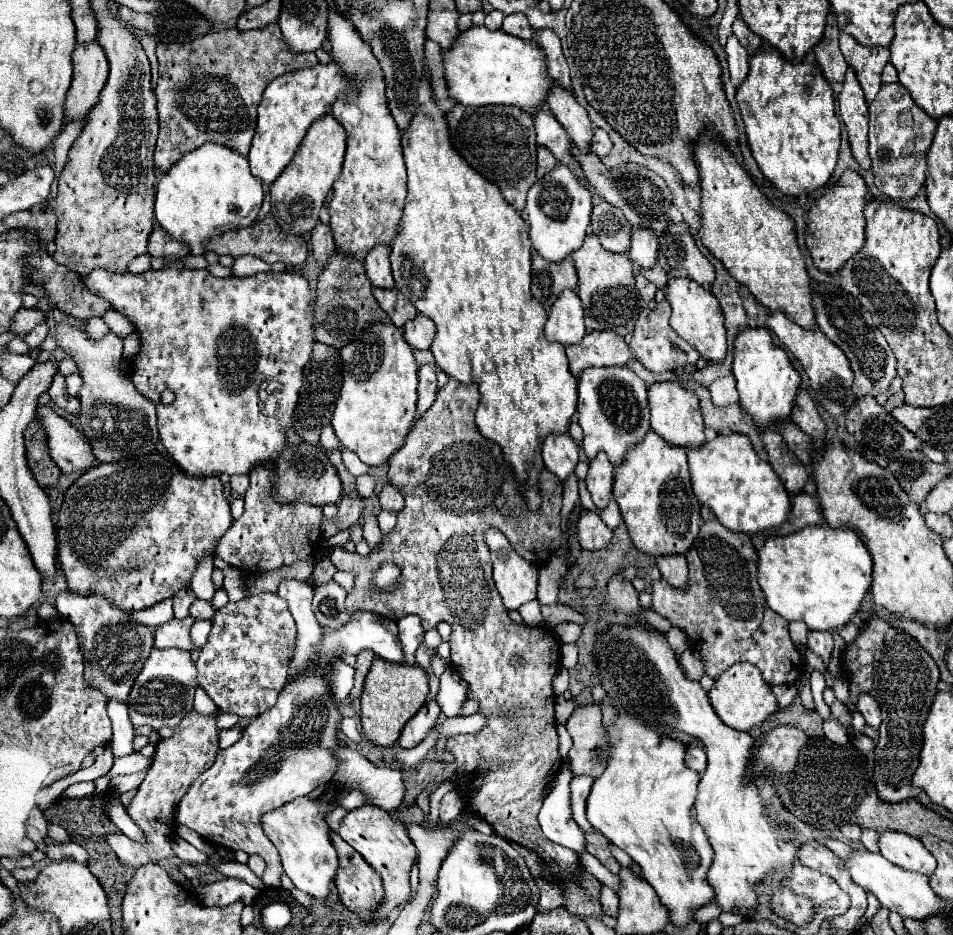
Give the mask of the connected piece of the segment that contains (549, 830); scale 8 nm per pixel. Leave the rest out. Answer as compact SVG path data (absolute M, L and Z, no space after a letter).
M563 760L561 772L557 774L553 788L543 800L543 806L539 810L539 826L541 832L555 844L561 844L573 852L585 850L585 836L579 832L579 826L575 824L571 816L571 804L569 804L569 782L571 782L571 770L569 760Z

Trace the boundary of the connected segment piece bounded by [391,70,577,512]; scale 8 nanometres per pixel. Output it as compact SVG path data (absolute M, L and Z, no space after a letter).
M427 70L423 74L421 86L419 86L419 108L415 114L415 120L409 124L407 132L403 132L403 156L405 156L405 164L407 164L407 172L409 172L409 192L405 198L405 208L403 208L403 222L401 222L401 230L399 236L395 238L395 242L391 244L391 268L393 268L393 278L395 278L395 286L399 290L403 290L403 294L415 304L415 308L427 316L431 316L431 320L435 322L437 334L433 338L431 344L431 352L435 356L435 364L451 378L455 378L461 384L477 384L481 390L481 404L475 412L475 422L479 426L479 432L501 446L503 450L503 458L507 460L507 464L513 468L515 480L519 482L519 488L523 490L525 502L529 506L531 512L537 512L541 508L541 496L539 496L539 474L545 468L543 460L541 460L541 444L549 434L563 434L569 430L571 418L575 414L577 408L577 378L569 372L569 364L567 364L567 356L565 356L565 346L559 342L549 342L545 338L543 326L547 320L547 312L541 306L541 302L537 302L531 296L529 284L531 284L531 242L529 242L529 226L523 222L523 218L519 216L519 212L515 208L511 208L511 204L507 204L507 200L501 196L499 188L495 188L495 184L491 184L489 180L483 180L483 176L479 176L479 172L475 172L469 164L463 162L463 158L451 148L449 142L449 132L447 132L447 124L445 124L445 112L441 112L435 106L435 98L431 96L431 84L427 84Z

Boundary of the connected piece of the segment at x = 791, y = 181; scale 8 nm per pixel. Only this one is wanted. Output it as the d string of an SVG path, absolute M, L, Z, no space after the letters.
M765 48L751 56L747 80L737 90L737 104L743 116L745 134L763 176L771 180L783 194L799 196L827 184L839 154L839 120L835 116L833 90L817 64L791 64L777 50Z

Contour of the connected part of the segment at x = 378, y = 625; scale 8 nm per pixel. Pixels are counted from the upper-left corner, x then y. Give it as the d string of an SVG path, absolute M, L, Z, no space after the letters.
M359 610L355 612L355 616L347 622L347 626L339 628L339 630L331 630L325 628L323 632L323 644L321 644L321 664L329 664L333 658L339 658L339 648L343 648L349 654L357 654L363 649L372 650L375 655L389 660L389 662L405 662L405 656L401 652L401 644L399 644L399 636L397 636L397 624L395 620L387 620L383 616L377 616L373 612L365 612Z

